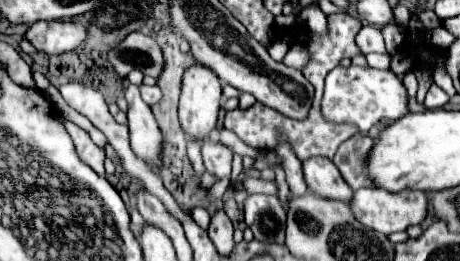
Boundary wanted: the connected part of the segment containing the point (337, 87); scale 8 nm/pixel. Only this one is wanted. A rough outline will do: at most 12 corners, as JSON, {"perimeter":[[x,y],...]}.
{"perimeter":[[338,66],[326,76],[322,118],[364,134],[408,114],[390,70]]}

